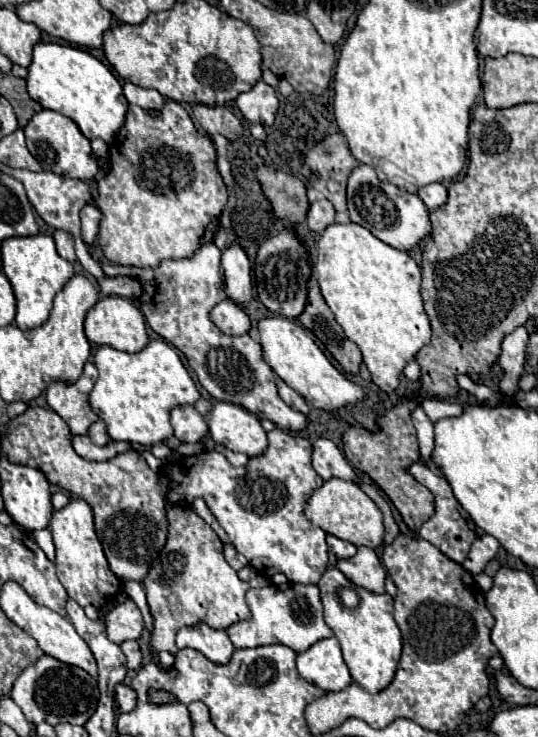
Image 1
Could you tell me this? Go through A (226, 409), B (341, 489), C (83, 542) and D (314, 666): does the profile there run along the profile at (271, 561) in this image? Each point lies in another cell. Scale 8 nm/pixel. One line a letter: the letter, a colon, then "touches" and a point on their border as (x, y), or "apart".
A: touches (265, 449)
B: touches (308, 518)
C: apart
D: apart

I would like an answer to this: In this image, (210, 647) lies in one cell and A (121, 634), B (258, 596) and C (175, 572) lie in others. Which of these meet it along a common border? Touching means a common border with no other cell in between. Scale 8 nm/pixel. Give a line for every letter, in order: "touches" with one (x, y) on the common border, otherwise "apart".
A: apart
B: touches (230, 639)
C: touches (194, 624)

